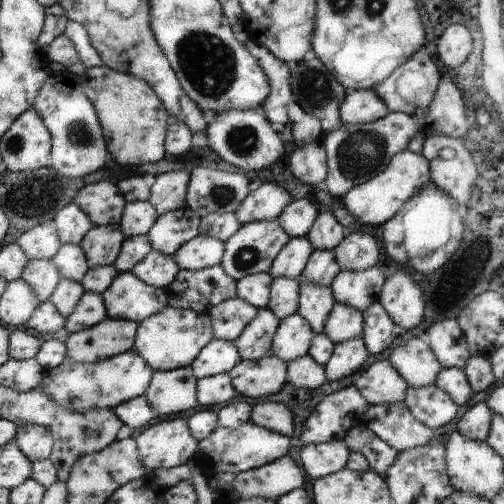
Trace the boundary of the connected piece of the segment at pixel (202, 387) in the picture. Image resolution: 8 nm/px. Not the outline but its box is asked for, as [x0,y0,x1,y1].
[199,373,236,407]

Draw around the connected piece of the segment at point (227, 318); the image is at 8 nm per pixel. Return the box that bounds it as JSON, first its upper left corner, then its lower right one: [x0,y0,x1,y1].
[210,297,260,342]

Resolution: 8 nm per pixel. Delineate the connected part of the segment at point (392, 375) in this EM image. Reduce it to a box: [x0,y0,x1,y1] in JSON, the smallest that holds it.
[354,359,408,404]

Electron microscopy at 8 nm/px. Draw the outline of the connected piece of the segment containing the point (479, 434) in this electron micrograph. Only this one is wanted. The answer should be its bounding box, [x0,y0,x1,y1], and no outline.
[456,401,493,442]

